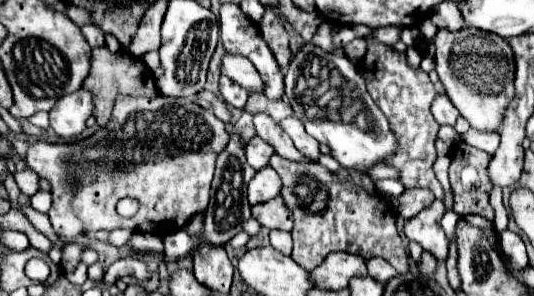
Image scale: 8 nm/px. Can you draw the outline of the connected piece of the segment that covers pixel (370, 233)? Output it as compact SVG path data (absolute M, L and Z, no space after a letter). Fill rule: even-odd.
M275 153L269 165L283 181L281 197L287 209L293 213L291 257L295 263L311 271L321 265L331 251L345 251L361 255L363 259L383 257L385 261L391 261L397 273L409 271L409 257L397 233L393 209L379 191L371 193L351 181L339 181L339 177L321 163L289 161Z

